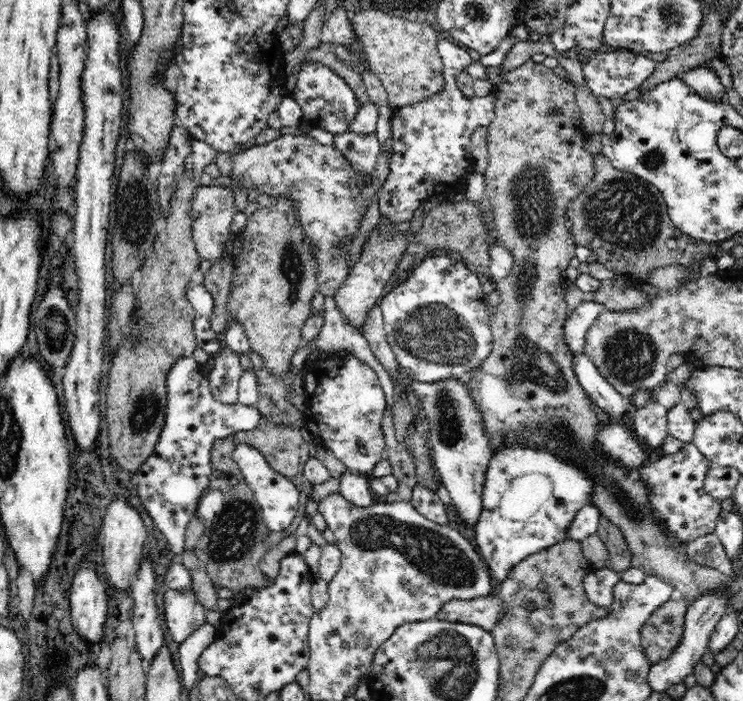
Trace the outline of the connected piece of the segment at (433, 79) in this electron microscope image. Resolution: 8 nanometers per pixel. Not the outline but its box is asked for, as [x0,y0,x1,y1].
[331,10,444,109]

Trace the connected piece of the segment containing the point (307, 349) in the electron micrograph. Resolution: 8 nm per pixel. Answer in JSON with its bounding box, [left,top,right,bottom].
[291,297,382,371]

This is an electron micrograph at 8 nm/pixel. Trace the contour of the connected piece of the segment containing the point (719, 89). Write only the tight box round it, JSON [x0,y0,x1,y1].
[679,61,726,99]

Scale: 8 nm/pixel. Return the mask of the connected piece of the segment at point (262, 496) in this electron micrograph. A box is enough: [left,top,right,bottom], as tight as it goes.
[232,444,299,532]

